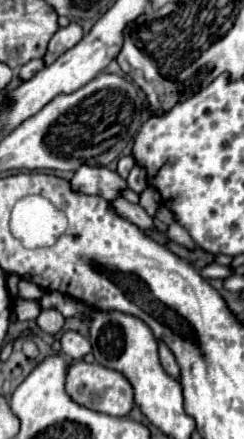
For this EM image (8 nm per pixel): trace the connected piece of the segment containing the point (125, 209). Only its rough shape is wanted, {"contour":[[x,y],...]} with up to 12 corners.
{"contour":[[124,197],[112,205],[118,215],[126,217],[142,231],[156,231],[140,203],[130,203]]}

